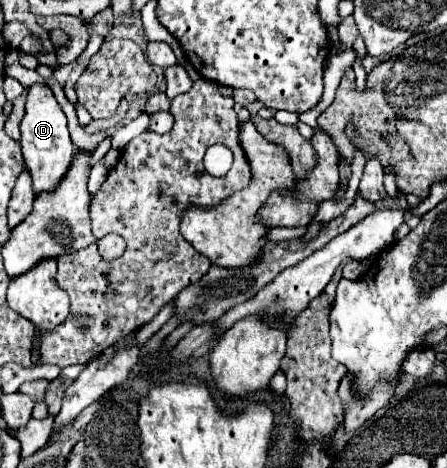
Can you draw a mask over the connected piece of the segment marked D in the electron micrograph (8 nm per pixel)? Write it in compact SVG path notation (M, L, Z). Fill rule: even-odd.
M33 83L29 87L27 103L25 103L25 117L21 121L21 147L23 147L25 165L33 177L35 193L51 191L69 169L69 163L73 157L73 141L67 131L67 117L61 111L47 83Z

